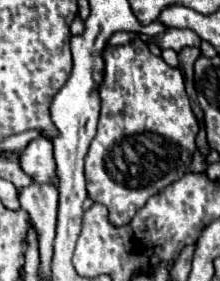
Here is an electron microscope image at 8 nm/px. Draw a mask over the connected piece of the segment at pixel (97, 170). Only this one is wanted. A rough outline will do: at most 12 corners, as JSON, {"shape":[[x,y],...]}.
{"shape":[[109,46],[89,198],[111,224],[187,174],[181,72]]}

